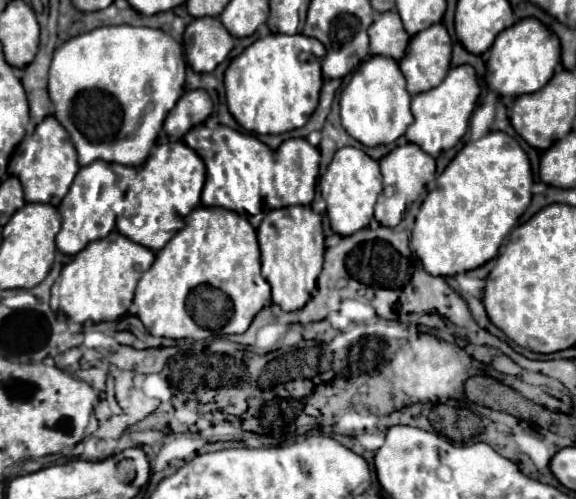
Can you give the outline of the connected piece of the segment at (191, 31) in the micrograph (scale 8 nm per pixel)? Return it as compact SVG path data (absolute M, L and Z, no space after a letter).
M194 18L184 32L186 58L194 72L212 72L234 48L234 38L218 18Z

